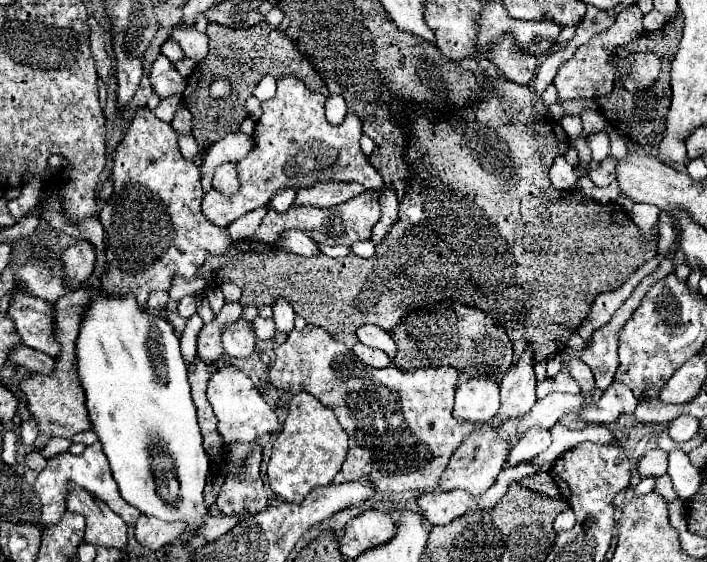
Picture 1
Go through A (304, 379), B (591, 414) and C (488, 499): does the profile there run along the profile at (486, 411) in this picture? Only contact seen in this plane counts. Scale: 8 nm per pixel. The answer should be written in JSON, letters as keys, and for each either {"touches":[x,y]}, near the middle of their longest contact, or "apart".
{"A":{"touches":[462,421]},"B":"apart","C":"apart"}

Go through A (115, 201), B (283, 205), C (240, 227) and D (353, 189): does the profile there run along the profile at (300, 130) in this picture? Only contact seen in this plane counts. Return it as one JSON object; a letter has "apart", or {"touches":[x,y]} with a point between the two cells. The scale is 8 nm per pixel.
{"A":{"touches":[207,217]},"B":{"touches":[282,188]},"C":{"touches":[247,213]},"D":{"touches":[313,185]}}

